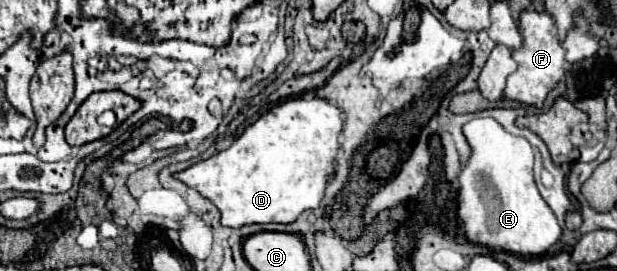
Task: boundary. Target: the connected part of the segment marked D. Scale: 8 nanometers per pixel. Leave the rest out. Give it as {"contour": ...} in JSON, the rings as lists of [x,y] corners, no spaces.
{"contour":[[[320,97],[286,98],[262,115],[256,123],[248,125],[244,133],[224,151],[214,157],[194,163],[182,173],[176,173],[182,183],[196,189],[202,197],[212,201],[220,211],[220,223],[224,227],[244,227],[252,223],[292,223],[300,213],[316,209],[324,199],[324,189],[330,175],[334,175],[334,159],[338,153],[338,135],[342,131],[342,111]]]}

